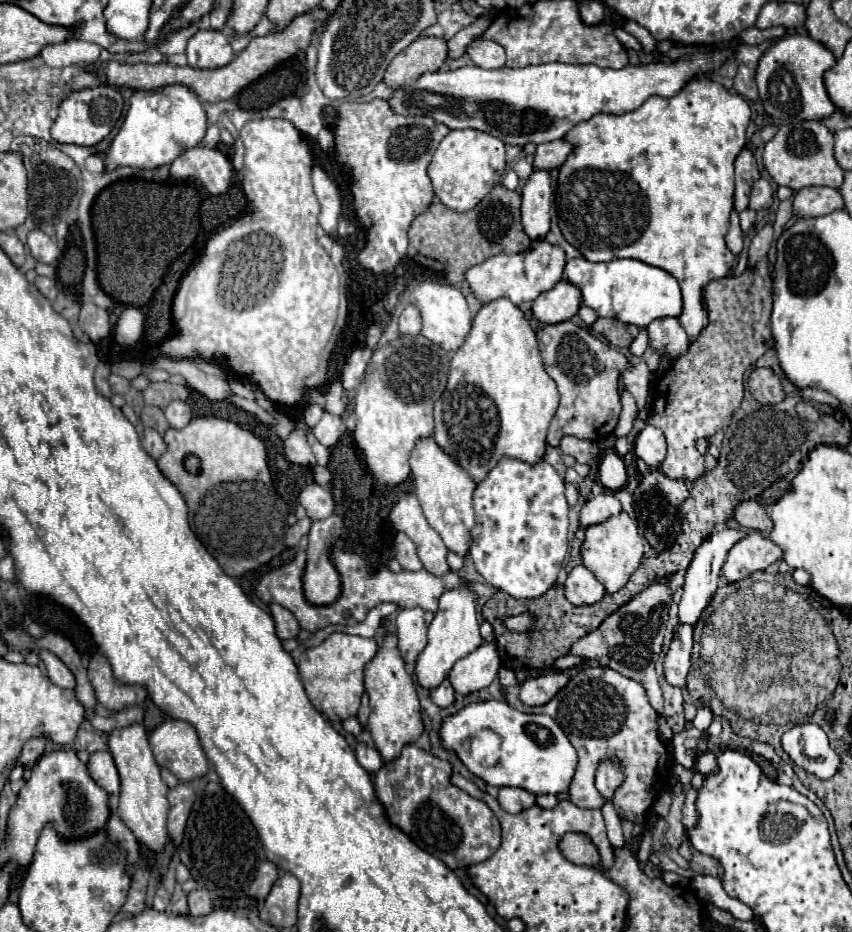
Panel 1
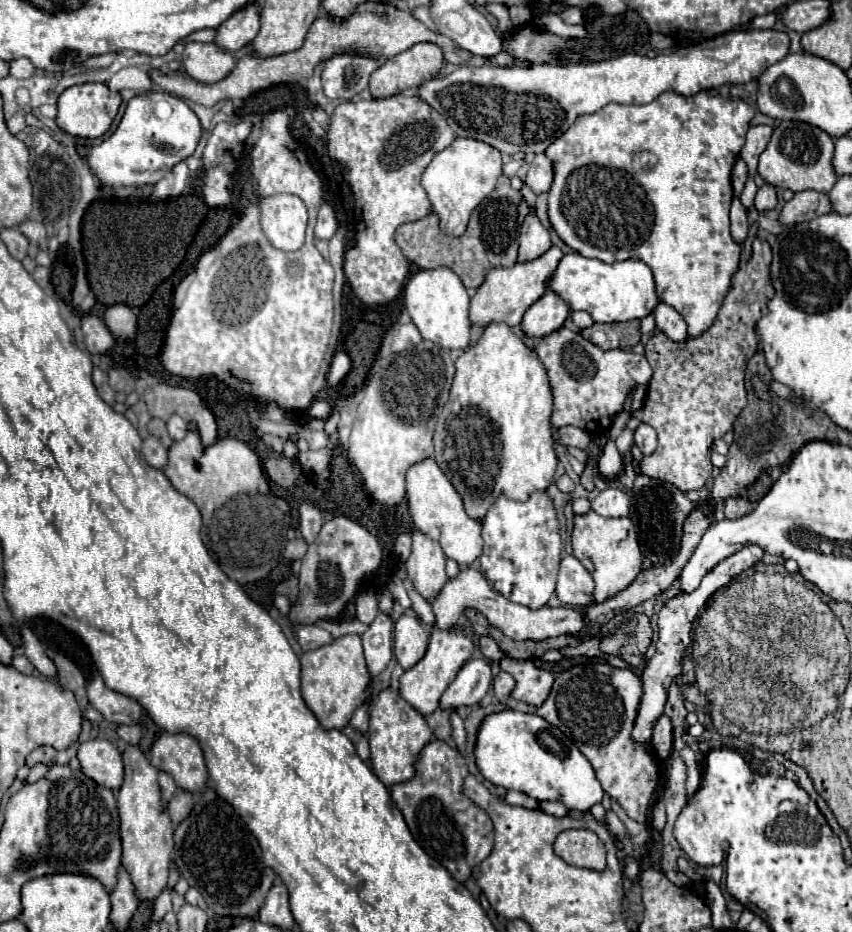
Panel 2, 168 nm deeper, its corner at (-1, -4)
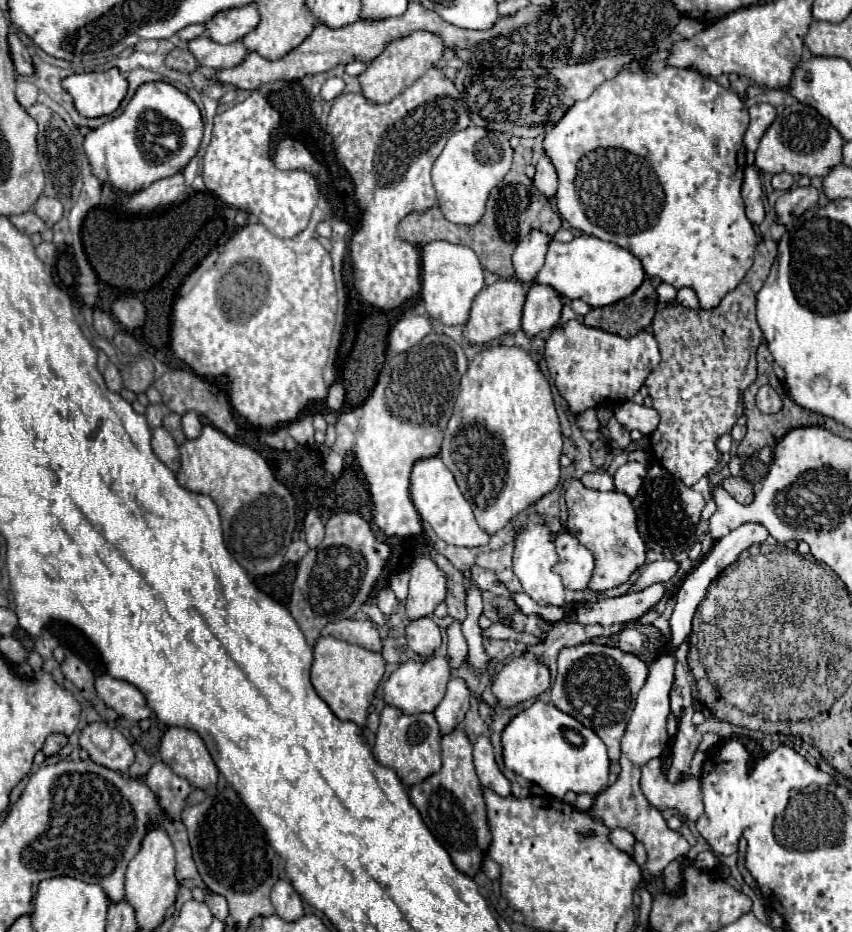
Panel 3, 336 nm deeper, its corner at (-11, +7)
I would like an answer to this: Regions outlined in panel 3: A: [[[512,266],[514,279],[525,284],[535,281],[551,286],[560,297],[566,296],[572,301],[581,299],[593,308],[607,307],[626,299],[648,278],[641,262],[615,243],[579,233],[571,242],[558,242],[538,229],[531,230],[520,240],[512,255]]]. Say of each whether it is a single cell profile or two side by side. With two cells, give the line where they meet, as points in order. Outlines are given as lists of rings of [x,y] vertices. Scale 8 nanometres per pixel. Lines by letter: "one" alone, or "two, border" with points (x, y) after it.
A: two, border (550, 237), (545, 257), (534, 280)

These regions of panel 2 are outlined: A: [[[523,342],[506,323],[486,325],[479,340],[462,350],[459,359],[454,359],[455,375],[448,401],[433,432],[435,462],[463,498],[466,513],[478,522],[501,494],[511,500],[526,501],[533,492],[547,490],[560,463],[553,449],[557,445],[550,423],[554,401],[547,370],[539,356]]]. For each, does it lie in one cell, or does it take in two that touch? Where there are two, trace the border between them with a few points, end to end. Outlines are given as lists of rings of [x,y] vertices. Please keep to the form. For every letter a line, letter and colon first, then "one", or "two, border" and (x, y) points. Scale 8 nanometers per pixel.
A: one

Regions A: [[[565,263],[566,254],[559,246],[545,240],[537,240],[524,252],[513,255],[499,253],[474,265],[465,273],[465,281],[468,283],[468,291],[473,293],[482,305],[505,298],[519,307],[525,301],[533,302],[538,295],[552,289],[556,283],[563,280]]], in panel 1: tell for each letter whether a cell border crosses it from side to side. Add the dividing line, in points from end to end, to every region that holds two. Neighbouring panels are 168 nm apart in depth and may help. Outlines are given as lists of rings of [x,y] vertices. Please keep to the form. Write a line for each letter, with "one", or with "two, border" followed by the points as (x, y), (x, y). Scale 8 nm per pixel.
A: one

